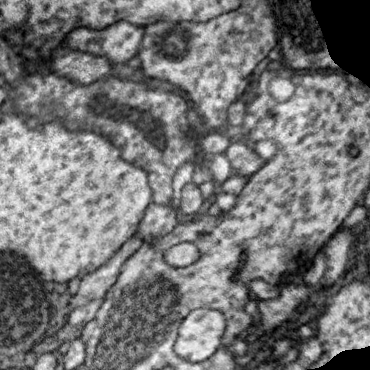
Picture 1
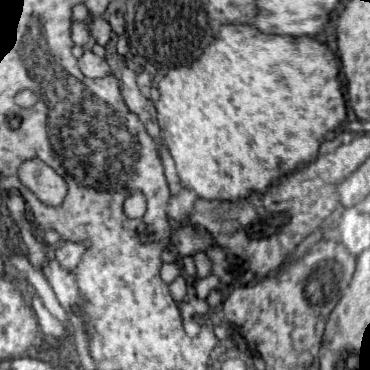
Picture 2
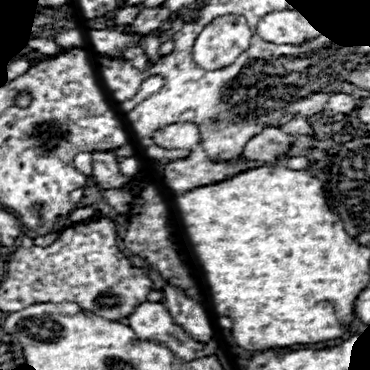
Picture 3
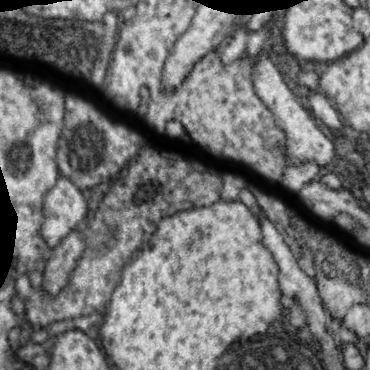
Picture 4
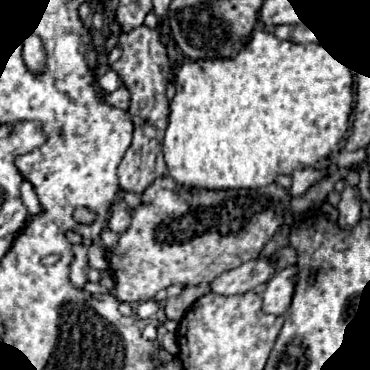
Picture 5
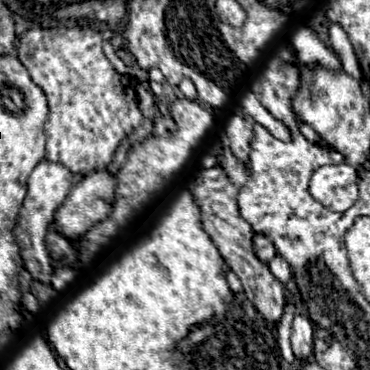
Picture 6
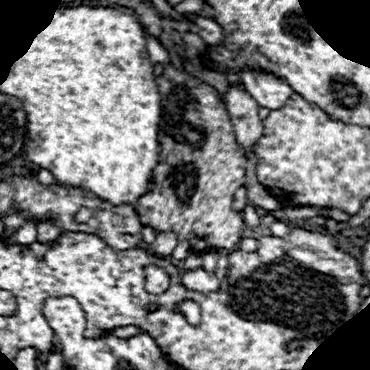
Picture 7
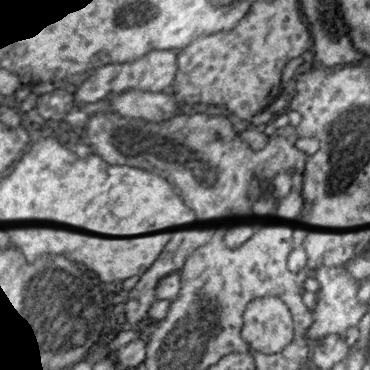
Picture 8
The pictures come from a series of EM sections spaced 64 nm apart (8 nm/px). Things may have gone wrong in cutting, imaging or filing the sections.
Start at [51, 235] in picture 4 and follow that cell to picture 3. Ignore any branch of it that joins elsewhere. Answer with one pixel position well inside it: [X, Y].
[150, 319]

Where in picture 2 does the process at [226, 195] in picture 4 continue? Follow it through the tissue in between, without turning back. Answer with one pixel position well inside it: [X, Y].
[180, 204]

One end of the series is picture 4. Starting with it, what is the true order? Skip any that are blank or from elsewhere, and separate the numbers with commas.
4, 2, 1, 3, 8, 6, 7, 5

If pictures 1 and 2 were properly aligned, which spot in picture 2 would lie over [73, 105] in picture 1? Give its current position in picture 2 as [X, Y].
[321, 170]

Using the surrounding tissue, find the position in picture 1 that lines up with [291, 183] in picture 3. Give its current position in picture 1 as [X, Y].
[66, 264]

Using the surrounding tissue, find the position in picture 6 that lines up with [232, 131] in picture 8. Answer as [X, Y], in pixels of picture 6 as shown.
[150, 142]

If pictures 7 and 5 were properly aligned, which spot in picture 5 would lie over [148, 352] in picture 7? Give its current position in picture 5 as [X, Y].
[10, 218]

